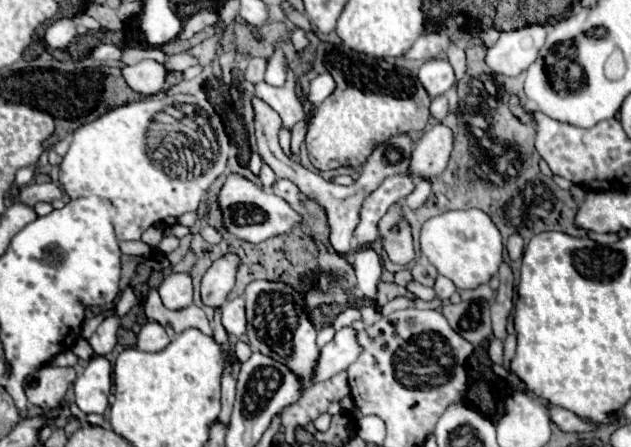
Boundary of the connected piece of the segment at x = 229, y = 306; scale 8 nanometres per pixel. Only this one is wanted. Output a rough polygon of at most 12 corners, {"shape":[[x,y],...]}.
{"shape":[[244,299],[222,305],[222,325],[230,335],[246,333]]}

